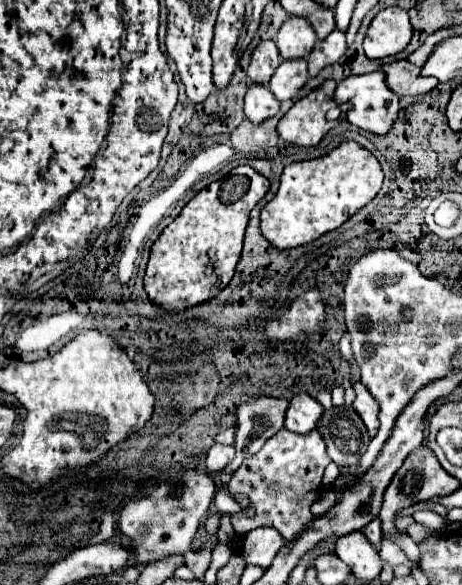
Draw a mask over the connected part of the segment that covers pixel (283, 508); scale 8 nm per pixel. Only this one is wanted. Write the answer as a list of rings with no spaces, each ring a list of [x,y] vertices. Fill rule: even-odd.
[[[281,428],[277,436],[265,442],[257,456],[249,456],[249,460],[245,460],[245,464],[241,464],[241,468],[233,474],[233,480],[229,480],[229,492],[243,494],[251,502],[237,514],[231,514],[233,530],[237,534],[247,534],[253,528],[269,526],[279,530],[287,542],[297,540],[297,536],[301,536],[301,532],[315,520],[309,506],[317,500],[324,470],[330,463],[331,458],[325,454],[325,442],[317,430],[299,436]],[[249,510],[253,510],[255,516],[249,518]]]

